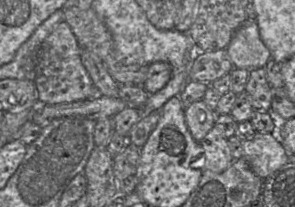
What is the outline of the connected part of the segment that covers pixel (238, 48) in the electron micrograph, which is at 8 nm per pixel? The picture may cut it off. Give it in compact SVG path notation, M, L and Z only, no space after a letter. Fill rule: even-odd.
M247 19L236 30L226 51L234 68L249 72L264 68L271 57L269 49L260 38L256 19Z

